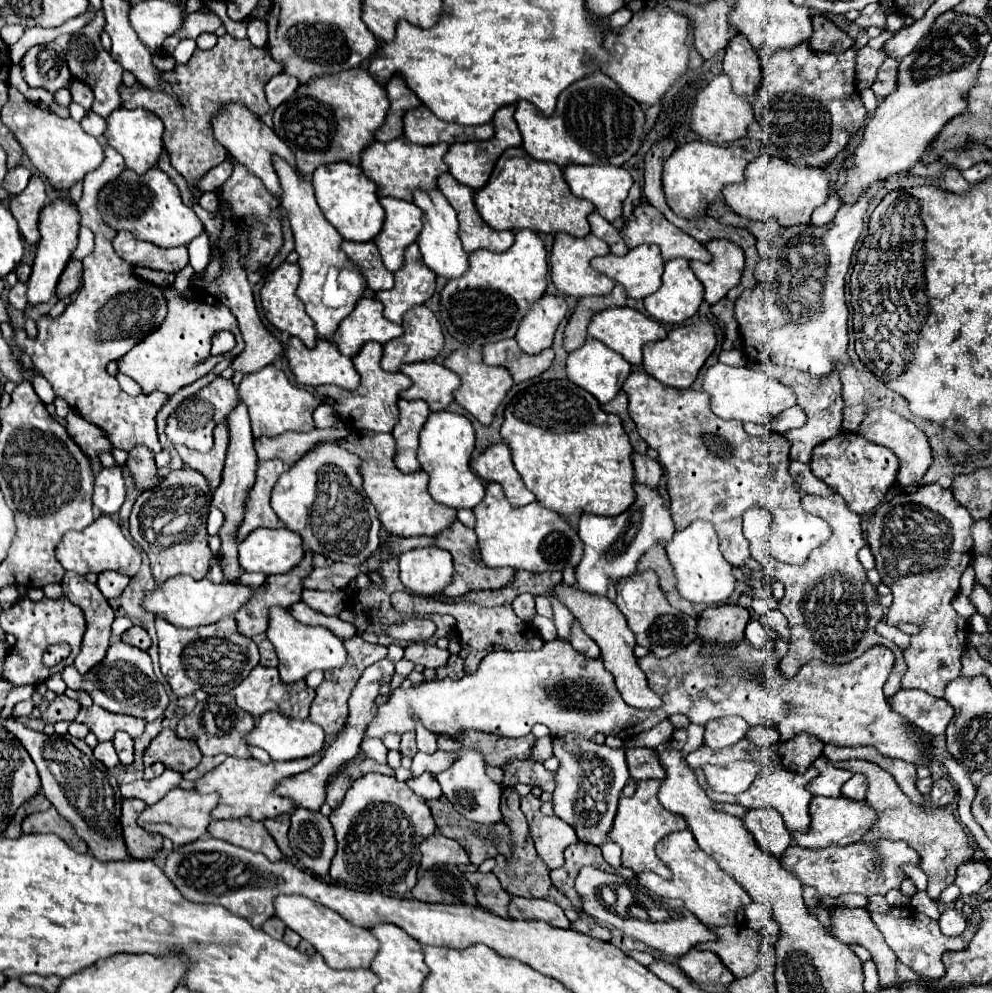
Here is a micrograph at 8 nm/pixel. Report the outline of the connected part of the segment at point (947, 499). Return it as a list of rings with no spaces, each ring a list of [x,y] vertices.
[[[938,483],[922,485],[914,493],[900,493],[894,499],[878,505],[868,523],[866,541],[876,557],[876,571],[880,573],[882,583],[888,585],[894,595],[894,603],[886,615],[886,623],[916,623],[920,627],[920,633],[910,637],[910,647],[904,651],[908,671],[902,677],[902,689],[924,689],[934,697],[944,697],[946,683],[958,677],[962,671],[960,657],[968,639],[968,623],[954,611],[952,599],[960,591],[962,571],[972,561],[972,525],[974,519],[970,517],[970,513],[960,503],[956,503],[950,489],[944,491],[944,487],[940,487]]]

